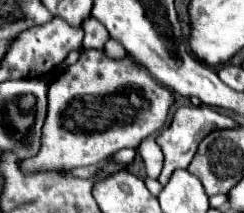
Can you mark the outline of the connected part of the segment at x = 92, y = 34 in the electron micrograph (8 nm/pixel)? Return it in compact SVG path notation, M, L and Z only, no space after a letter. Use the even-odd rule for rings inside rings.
M91 17L85 23L85 39L83 39L83 45L81 45L81 52L87 49L103 49L107 39L109 39L107 29L101 23L97 23L95 17Z

